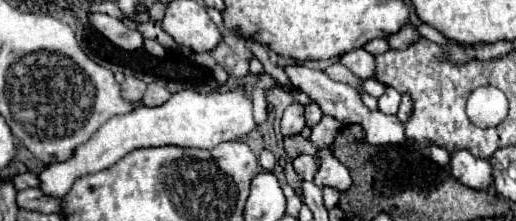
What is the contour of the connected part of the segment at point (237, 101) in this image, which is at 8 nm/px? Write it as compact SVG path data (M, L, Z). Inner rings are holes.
M242 86L230 88L230 90L214 90L214 92L200 92L196 88L186 88L176 92L168 102L156 108L138 106L136 110L114 116L106 124L98 128L98 132L82 146L76 148L74 156L66 162L50 164L40 174L40 188L50 196L66 196L72 188L74 180L100 172L104 168L110 168L116 164L122 156L136 148L152 148L152 146L180 146L180 148L204 148L212 150L220 142L226 140L238 140L246 134L250 134L256 128L254 116L252 116L252 100L246 94Z

